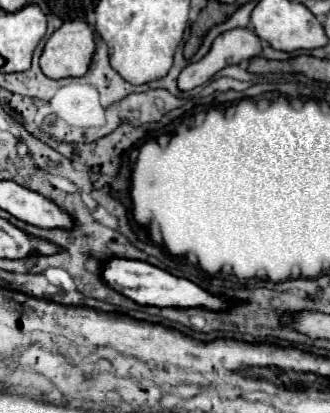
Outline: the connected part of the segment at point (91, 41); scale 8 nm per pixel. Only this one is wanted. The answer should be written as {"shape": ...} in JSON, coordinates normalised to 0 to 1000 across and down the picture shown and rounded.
{"shape":[[[197,53],[136,107],[124,169],[148,189],[239,189],[264,174],[288,126],[288,87],[264,53]]]}

